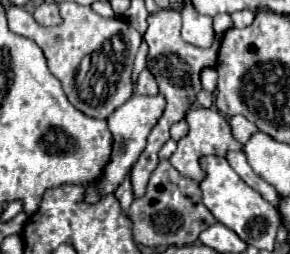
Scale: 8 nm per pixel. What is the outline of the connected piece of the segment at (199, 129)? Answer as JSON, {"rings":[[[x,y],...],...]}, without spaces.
{"rings":[[[190,108],[186,114],[186,122],[190,126],[188,134],[184,138],[178,140],[178,150],[168,158],[170,164],[184,176],[192,178],[192,180],[202,180],[204,172],[198,164],[198,158],[204,154],[216,154],[216,156],[224,156],[228,150],[240,150],[242,144],[238,144],[234,140],[234,136],[230,134],[230,126],[228,120],[214,108]]]}

